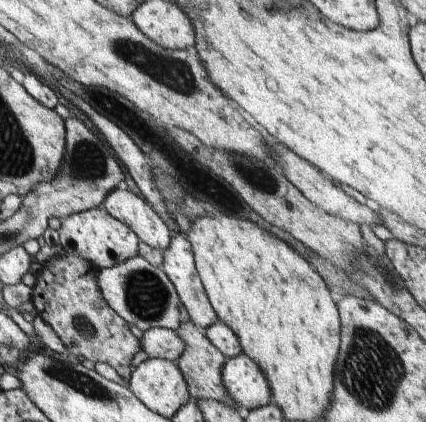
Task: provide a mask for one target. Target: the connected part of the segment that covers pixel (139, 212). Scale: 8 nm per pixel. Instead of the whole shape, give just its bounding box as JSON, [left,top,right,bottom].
[103,187,172,251]

